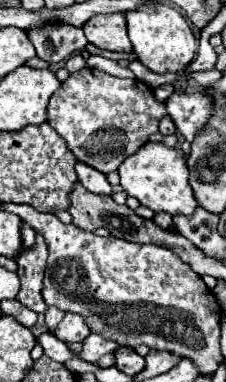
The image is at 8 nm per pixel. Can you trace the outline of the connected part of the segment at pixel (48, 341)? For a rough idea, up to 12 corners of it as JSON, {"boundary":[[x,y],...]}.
{"boundary":[[41,334],[37,340],[51,360],[67,362],[79,356],[63,340]]}

